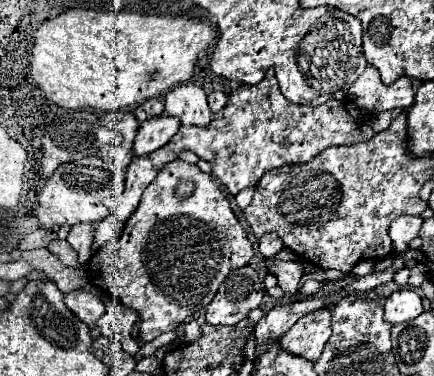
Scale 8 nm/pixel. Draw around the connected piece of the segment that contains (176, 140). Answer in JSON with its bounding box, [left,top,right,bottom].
[112,70,376,222]

